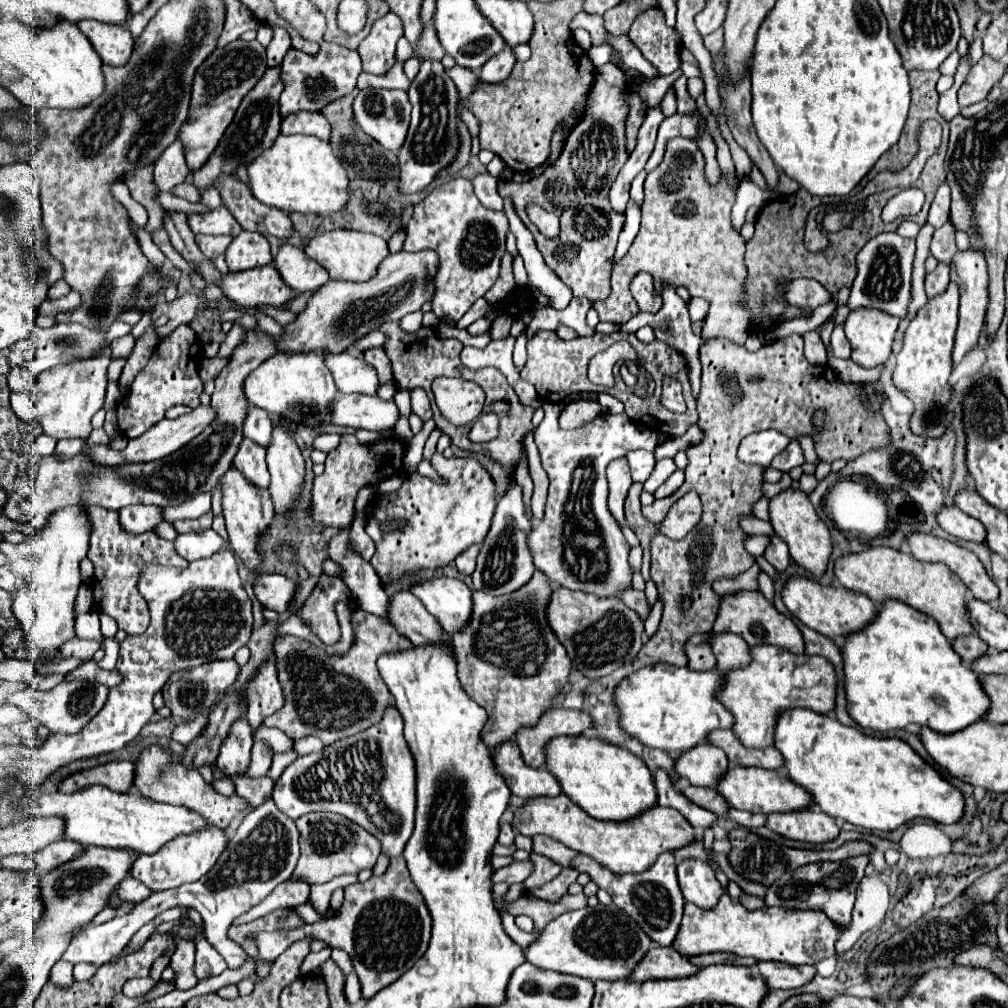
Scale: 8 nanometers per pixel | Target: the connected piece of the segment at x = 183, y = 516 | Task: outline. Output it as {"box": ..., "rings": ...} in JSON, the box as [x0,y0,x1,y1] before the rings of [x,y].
{"box":[162,494,210,523],"rings":[[[198,494],[180,506],[163,507],[162,519],[171,523],[176,520],[196,519],[206,514],[208,510],[210,510],[210,494]]]}

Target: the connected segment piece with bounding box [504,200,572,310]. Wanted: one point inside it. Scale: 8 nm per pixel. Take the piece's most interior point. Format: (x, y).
(549, 284)

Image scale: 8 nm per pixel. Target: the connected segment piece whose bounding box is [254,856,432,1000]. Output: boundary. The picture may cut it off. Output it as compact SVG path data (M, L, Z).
M398 856L390 860L390 866L382 876L372 876L366 882L346 886L344 904L332 918L316 924L304 924L296 930L260 932L254 936L254 942L258 946L260 958L270 962L274 962L292 942L304 938L304 934L312 934L332 948L344 950L350 954L354 970L360 978L362 996L370 1000L378 990L398 980L414 966L418 958L422 958L430 942L430 930L432 916L426 908L426 902L412 882L404 858Z

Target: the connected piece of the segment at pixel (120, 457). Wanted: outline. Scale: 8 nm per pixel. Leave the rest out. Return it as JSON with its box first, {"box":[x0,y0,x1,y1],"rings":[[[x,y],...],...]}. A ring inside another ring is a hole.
{"box":[88,404,216,466],"rings":[[[208,404],[208,406],[196,406],[190,414],[184,414],[184,416],[180,416],[180,418],[176,418],[176,420],[168,420],[168,418],[164,418],[162,422],[158,422],[152,430],[148,430],[148,434],[142,434],[140,438],[134,438],[134,440],[130,440],[128,442],[128,446],[126,446],[126,450],[122,450],[122,452],[114,452],[114,450],[110,446],[96,446],[96,448],[90,448],[88,450],[88,454],[90,454],[90,458],[94,460],[94,462],[98,462],[98,464],[112,464],[112,466],[120,466],[120,464],[124,464],[124,462],[148,462],[148,460],[160,460],[160,458],[164,458],[164,456],[170,456],[172,452],[176,452],[176,450],[180,450],[182,446],[186,446],[192,438],[196,438],[198,434],[202,434],[204,432],[204,428],[212,422],[212,420],[216,420],[216,410]]]}

